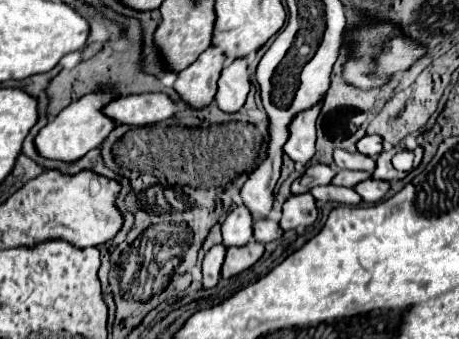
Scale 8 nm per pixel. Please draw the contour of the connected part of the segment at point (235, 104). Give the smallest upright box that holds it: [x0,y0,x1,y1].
[215,59,249,113]

